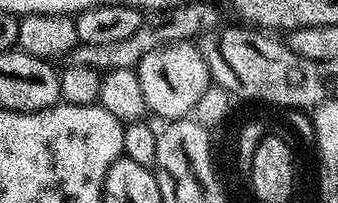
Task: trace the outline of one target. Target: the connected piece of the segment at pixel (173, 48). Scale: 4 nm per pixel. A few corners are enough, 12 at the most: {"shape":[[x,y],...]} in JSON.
{"shape":[[189,41],[148,51],[136,66],[146,108],[193,114],[212,85]]}

